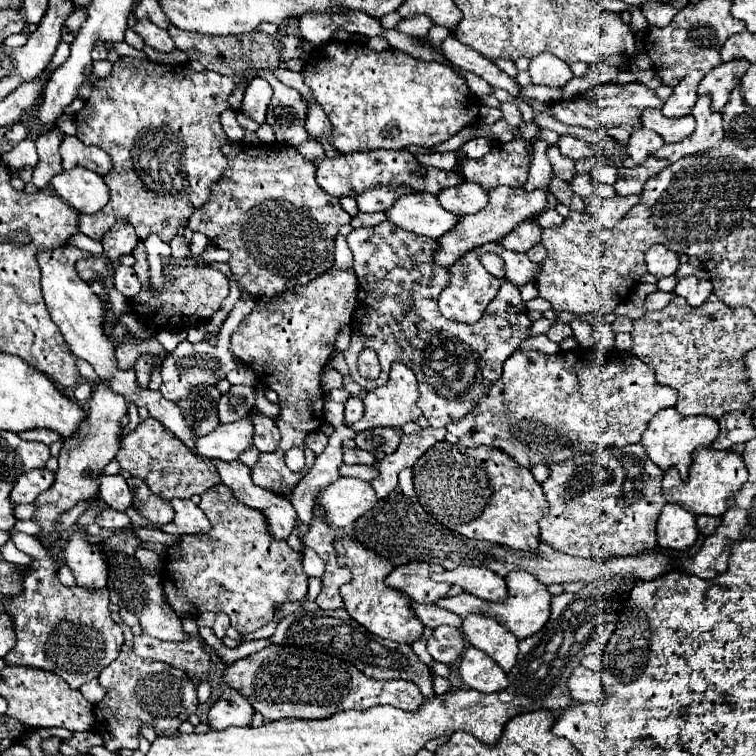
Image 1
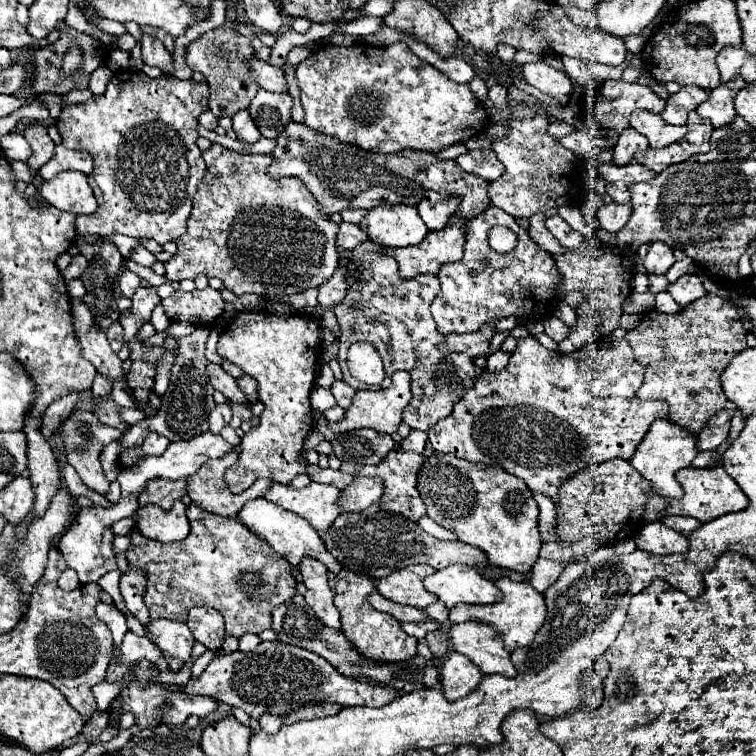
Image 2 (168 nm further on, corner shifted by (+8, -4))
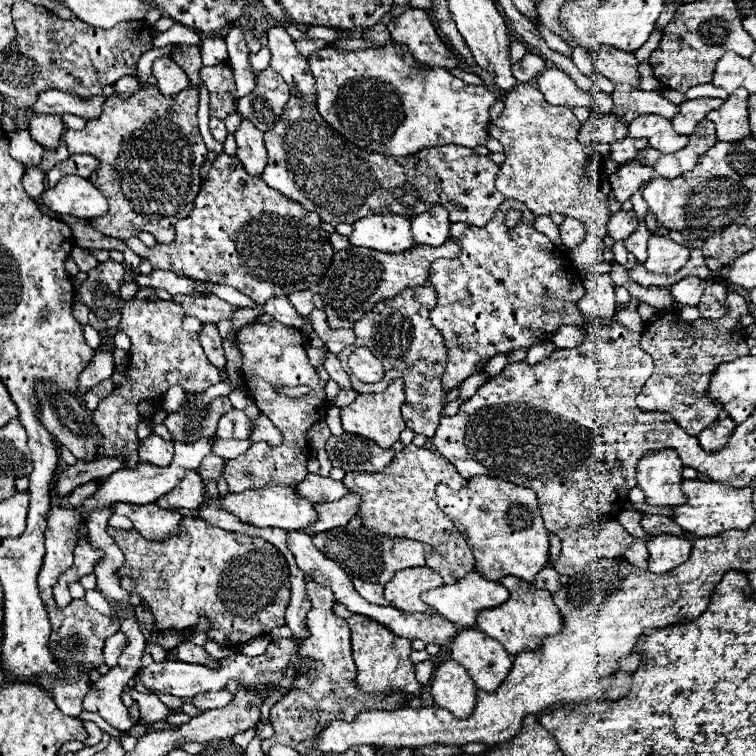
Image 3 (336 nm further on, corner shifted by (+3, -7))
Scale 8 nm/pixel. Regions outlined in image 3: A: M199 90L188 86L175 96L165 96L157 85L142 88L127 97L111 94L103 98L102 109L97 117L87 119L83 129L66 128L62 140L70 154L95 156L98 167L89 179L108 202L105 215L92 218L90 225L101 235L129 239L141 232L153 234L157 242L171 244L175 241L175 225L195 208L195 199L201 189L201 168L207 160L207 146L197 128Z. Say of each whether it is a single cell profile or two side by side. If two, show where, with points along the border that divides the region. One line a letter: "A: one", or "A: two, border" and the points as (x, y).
A: one

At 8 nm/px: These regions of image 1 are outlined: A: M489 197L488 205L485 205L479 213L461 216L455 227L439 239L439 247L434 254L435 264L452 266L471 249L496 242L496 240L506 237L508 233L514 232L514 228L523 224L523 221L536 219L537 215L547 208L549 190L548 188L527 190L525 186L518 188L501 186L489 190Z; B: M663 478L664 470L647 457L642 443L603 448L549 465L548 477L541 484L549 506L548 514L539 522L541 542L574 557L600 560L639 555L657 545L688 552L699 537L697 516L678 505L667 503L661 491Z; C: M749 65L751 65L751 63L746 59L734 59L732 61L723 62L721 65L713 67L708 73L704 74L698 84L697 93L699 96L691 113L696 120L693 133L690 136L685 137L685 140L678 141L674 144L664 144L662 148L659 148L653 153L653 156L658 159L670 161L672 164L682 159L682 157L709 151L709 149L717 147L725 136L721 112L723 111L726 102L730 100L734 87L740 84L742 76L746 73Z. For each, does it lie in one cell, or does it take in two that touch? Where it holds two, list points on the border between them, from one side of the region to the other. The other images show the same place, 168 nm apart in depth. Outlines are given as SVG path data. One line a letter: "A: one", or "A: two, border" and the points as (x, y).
A: one
B: two, border (667, 503), (661, 509), (656, 519), (655, 539), (657, 544)
C: two, border (699, 96), (702, 94), (708, 95), (710, 97), (710, 106), (715, 111), (720, 112)

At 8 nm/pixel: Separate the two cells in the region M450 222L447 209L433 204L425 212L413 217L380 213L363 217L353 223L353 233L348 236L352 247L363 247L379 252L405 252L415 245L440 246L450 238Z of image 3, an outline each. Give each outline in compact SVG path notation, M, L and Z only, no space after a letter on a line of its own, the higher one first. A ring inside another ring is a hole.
M433 204L425 212L412 217L415 245L440 246L450 238L451 224L447 209Z
M386 212L363 217L363 219L353 223L353 233L348 236L349 242L352 247L363 247L379 252L405 252L415 246L411 220L412 217Z

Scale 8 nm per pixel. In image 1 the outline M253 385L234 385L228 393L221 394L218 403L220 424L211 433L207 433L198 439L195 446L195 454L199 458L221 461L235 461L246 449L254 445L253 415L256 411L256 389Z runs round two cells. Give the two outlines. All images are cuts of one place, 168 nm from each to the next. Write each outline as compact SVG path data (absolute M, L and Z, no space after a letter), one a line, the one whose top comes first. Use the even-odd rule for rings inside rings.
M234 385L228 393L221 394L218 403L220 424L230 424L256 411L256 389L253 385Z
M253 415L230 424L219 424L211 433L198 439L195 454L199 458L235 461L254 445Z

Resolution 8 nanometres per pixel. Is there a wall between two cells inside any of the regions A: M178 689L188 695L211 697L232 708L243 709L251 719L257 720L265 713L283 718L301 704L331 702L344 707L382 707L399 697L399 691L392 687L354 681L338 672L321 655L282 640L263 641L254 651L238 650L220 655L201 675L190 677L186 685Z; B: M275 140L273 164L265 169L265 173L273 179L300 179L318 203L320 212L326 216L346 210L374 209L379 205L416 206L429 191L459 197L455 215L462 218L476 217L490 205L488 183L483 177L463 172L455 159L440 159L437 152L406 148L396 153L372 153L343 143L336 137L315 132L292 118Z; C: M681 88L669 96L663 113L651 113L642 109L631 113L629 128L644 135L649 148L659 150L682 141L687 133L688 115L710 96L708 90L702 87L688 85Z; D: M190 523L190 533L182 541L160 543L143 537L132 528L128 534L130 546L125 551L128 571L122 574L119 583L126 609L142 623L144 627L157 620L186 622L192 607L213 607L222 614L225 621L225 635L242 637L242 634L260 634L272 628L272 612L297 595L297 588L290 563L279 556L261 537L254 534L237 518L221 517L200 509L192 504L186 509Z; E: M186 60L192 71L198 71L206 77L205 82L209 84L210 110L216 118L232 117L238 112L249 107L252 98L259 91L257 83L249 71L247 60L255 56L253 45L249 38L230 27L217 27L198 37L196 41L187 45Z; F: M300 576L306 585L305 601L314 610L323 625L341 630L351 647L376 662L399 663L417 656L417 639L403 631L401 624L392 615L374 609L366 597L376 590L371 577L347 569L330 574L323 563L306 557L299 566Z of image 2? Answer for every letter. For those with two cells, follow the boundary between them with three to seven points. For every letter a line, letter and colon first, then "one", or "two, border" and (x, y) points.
A: one
B: one
C: two, border (661, 114), (671, 124), (686, 126)
D: two, border (129, 568), (137, 567), (145, 576), (146, 583), (143, 601), (151, 621)
E: one
F: two, border (330, 574), (328, 585), (334, 591), (332, 600), (339, 613), (341, 629)

